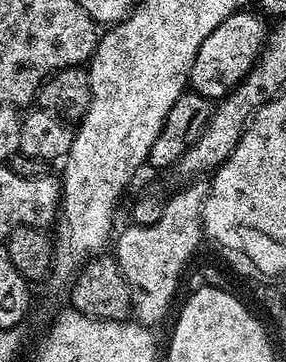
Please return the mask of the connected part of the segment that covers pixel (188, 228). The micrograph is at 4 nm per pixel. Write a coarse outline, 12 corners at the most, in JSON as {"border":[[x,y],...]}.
{"border":[[208,182],[167,198],[152,225],[113,249],[140,325],[167,317],[179,276],[204,240]]}

